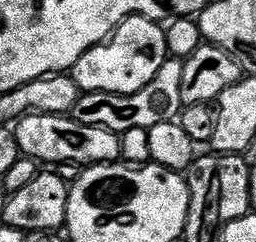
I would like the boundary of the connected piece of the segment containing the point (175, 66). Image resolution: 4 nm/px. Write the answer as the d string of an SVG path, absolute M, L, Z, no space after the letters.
M175 58L165 60L162 70L150 78L142 90L134 90L134 94L106 94L105 92L81 92L78 102L70 113L72 119L82 122L82 126L98 126L102 130L110 130L117 134L126 134L130 130L148 130L162 122L176 120L182 102L182 70L184 61Z

